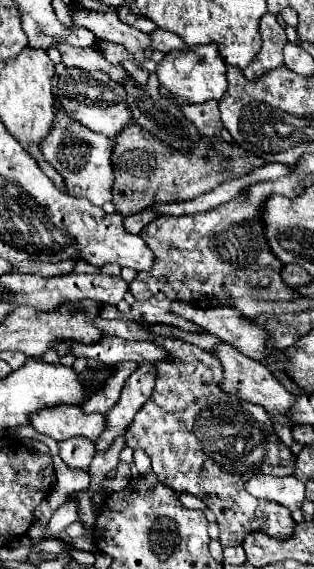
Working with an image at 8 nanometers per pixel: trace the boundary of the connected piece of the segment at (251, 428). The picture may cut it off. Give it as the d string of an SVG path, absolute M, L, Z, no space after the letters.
M155 337L155 343L163 345L169 351L173 363L157 363L157 385L149 401L141 407L141 411L137 411L131 425L127 427L127 447L143 449L149 455L153 463L153 473L159 477L161 483L171 487L175 493L193 493L215 513L219 523L219 539L223 547L241 545L245 533L255 529L279 539L289 537L295 527L291 511L283 509L283 505L279 503L255 499L243 487L247 477L255 473L293 475L295 471L295 455L275 435L273 423L269 421L265 409L247 403L235 395L229 395L219 387L221 364L214 354L175 337Z

